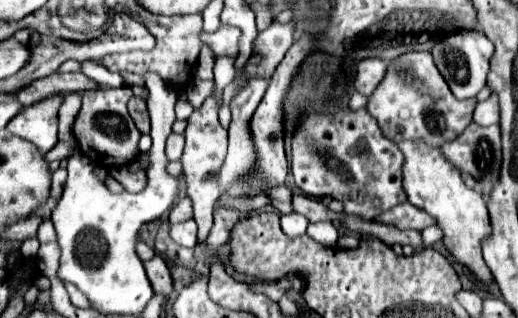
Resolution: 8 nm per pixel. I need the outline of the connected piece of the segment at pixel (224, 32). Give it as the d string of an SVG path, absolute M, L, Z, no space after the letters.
M220 25L220 29L216 33L206 33L202 31L200 37L206 41L210 37L210 49L216 55L236 55L238 53L238 37L240 37L240 29L232 27L232 25Z

